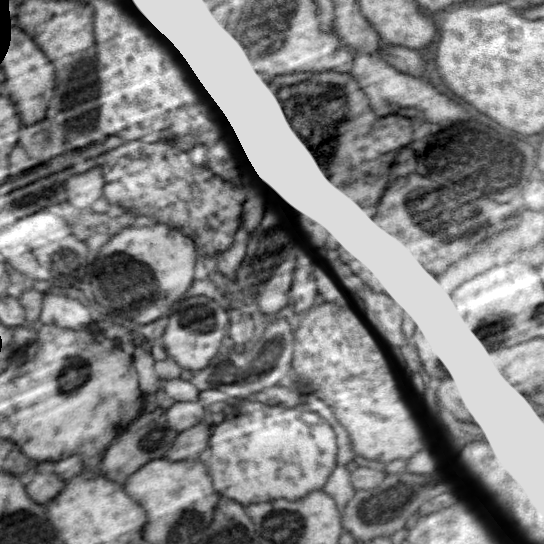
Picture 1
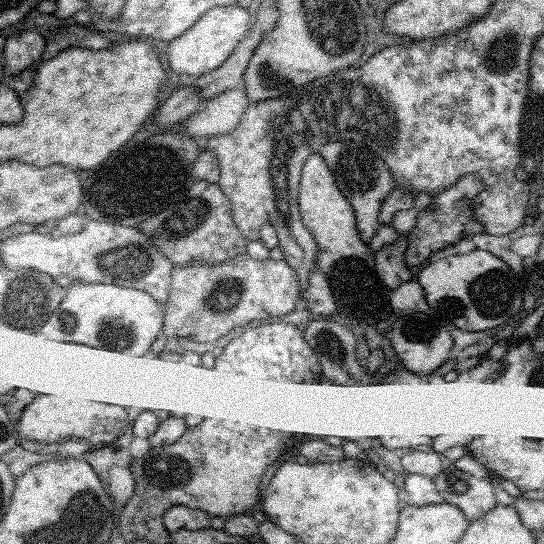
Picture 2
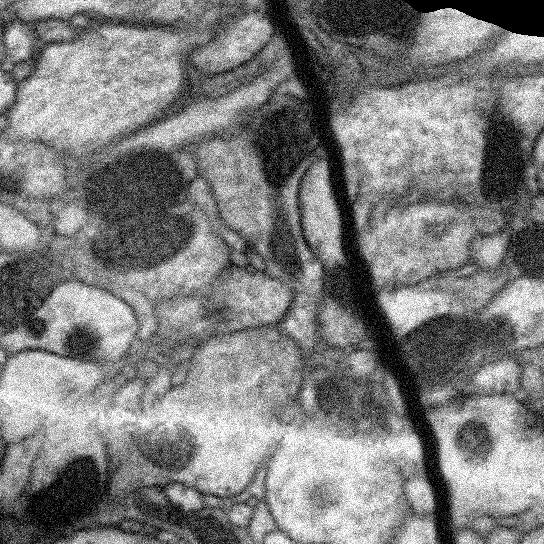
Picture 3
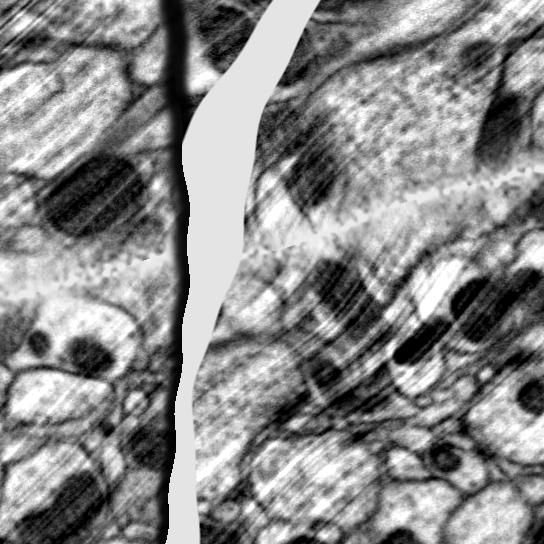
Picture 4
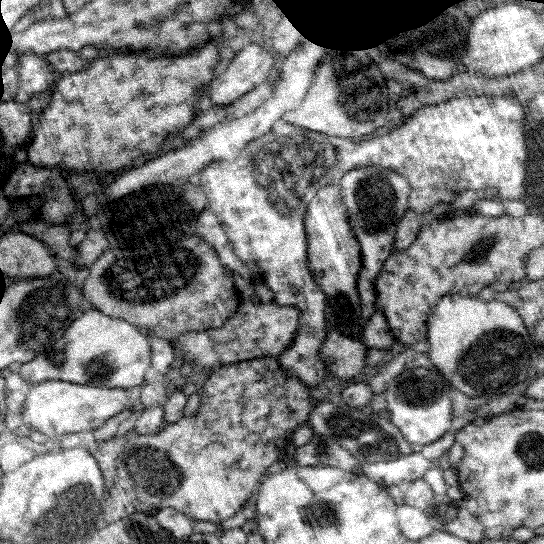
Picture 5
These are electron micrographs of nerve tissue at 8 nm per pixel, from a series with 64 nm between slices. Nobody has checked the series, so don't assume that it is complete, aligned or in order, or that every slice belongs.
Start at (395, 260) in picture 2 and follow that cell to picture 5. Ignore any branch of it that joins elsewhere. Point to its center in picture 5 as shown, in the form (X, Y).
(376, 335)

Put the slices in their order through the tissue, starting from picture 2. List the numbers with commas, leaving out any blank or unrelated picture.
2, 4, 1, 3, 5

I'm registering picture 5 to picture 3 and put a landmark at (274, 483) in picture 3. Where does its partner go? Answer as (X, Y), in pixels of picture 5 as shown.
(267, 507)

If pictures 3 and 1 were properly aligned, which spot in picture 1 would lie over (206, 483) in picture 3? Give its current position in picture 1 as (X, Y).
(407, 447)

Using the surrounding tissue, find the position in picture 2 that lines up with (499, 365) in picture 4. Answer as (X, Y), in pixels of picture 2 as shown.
(509, 342)

